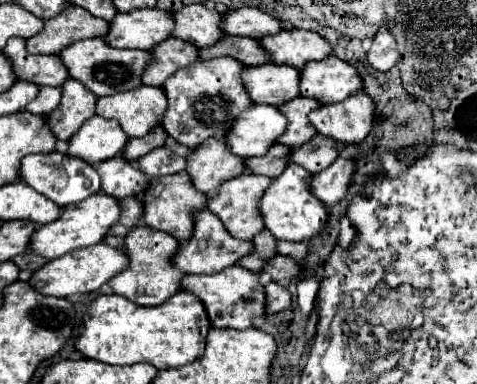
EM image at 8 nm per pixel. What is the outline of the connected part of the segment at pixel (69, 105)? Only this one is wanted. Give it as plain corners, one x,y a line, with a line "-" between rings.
67,79
61,85
61,107
49,115
43,115
43,119
57,139
69,141
73,131
77,131
87,119
93,117
95,103
97,97
91,95
91,91
87,91
75,79

